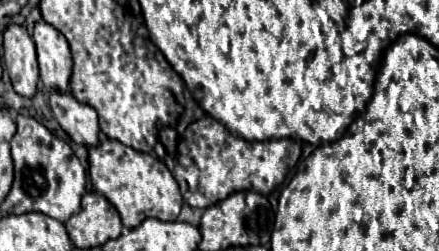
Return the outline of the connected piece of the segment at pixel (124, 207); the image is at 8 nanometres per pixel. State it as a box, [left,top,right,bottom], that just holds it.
[89,139,183,229]

